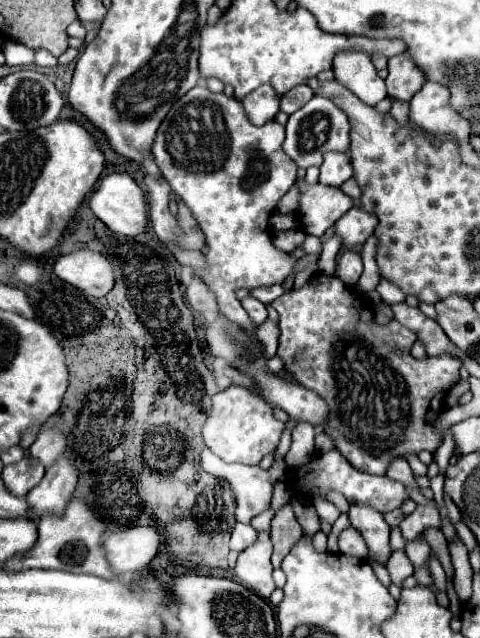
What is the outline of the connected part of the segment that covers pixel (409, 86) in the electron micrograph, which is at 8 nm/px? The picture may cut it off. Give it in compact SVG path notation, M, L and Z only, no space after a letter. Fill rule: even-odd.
M399 54L389 58L389 76L387 76L387 90L389 96L401 102L409 102L417 90L425 84L425 74L411 62L409 54Z

